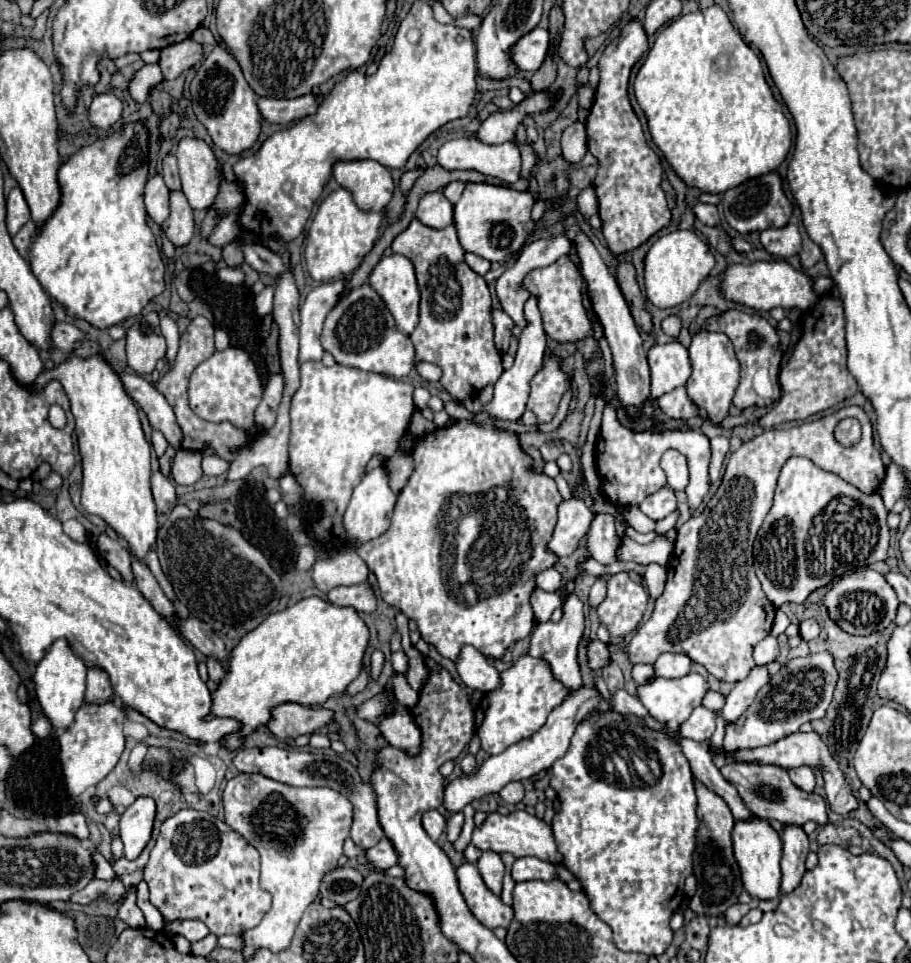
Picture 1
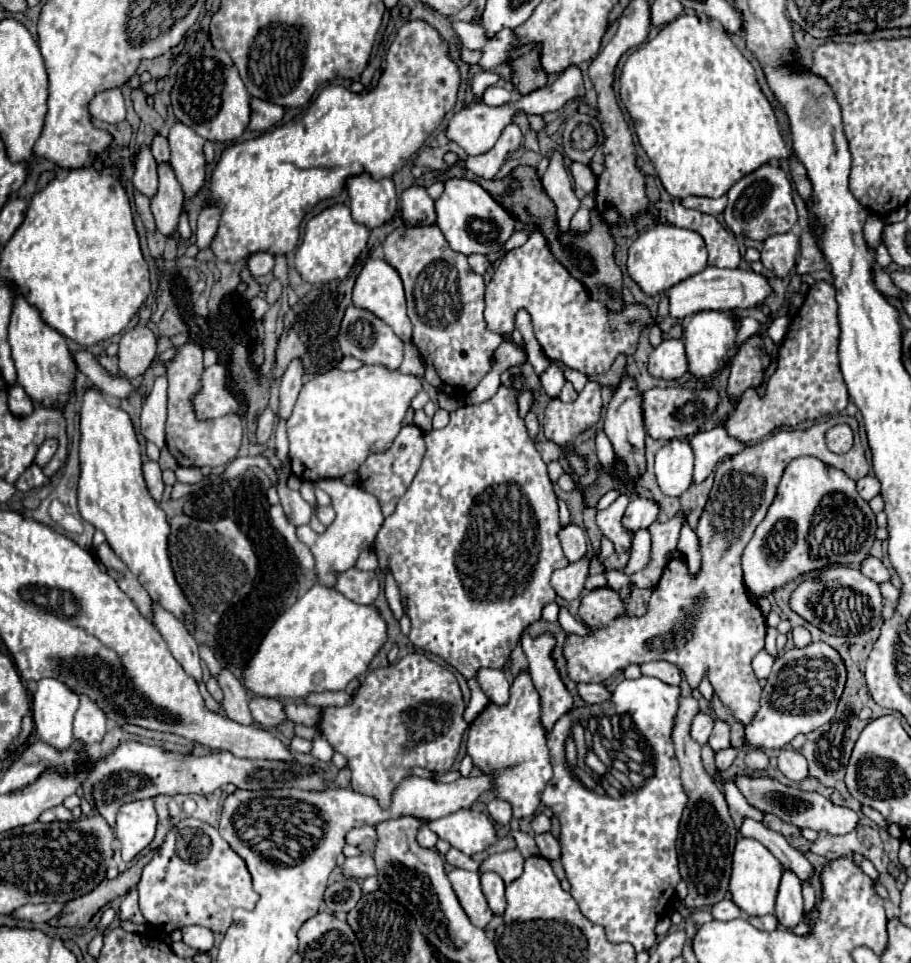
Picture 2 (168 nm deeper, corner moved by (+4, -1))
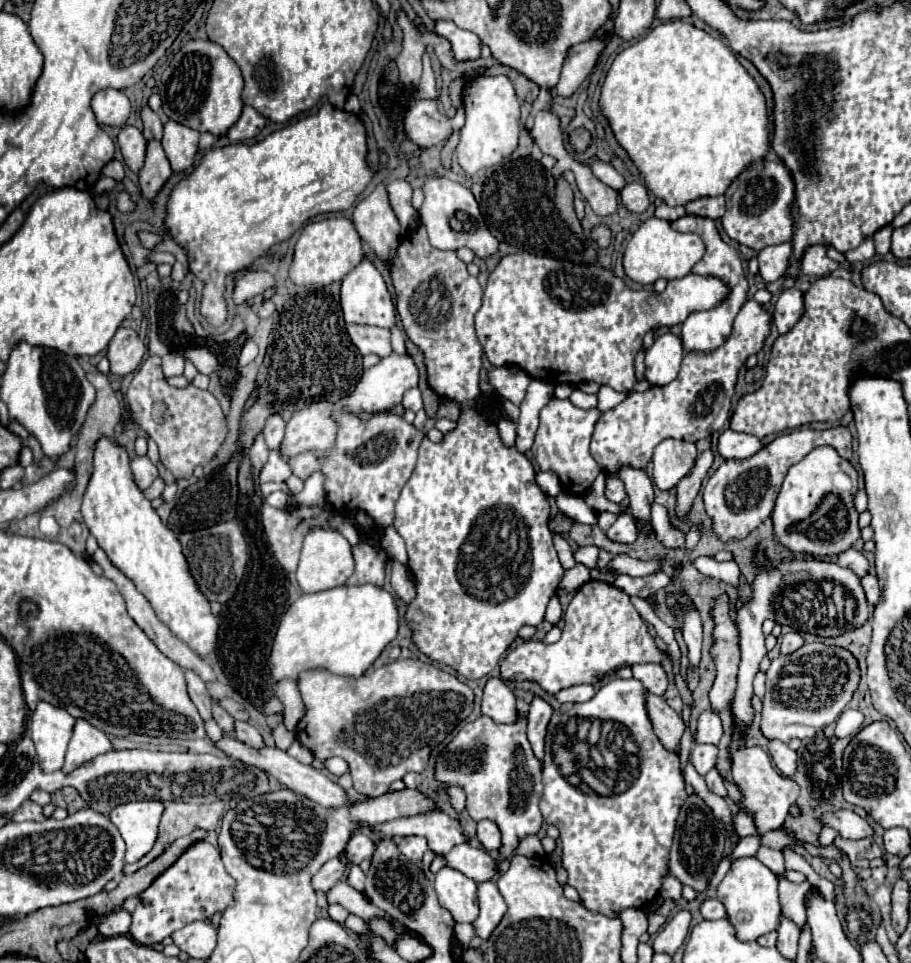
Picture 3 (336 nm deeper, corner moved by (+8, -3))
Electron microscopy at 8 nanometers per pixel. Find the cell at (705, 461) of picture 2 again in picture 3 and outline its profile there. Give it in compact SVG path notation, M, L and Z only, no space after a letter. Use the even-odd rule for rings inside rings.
M725 429L717 441L717 451L723 459L747 459L755 455L761 447L763 445L757 437L747 433L737 433L731 429Z

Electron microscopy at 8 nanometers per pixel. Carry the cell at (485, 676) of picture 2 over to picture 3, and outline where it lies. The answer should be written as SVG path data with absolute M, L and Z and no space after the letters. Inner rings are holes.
M491 677L483 689L481 699L483 715L491 717L495 723L513 723L517 715L515 695L499 677Z

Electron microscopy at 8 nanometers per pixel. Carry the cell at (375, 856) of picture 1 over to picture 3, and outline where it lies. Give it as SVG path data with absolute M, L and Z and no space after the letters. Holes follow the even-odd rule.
M331 859L329 863L325 863L325 867L321 867L321 871L315 873L313 889L327 893L329 889L333 889L337 881L341 881L343 875L345 875L345 865L339 859Z

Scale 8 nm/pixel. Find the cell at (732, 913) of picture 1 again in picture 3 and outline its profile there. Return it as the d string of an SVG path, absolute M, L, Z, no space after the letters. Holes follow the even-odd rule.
M707 899L701 905L701 915L703 915L703 919L723 919L723 917L727 917L727 911L725 911L725 907L723 907L721 901Z

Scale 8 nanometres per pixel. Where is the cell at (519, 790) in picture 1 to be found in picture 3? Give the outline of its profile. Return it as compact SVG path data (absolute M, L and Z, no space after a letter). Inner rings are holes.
M489 819L479 821L477 823L477 837L487 851L493 851L493 849L501 847L501 831L499 831L495 821L489 821Z

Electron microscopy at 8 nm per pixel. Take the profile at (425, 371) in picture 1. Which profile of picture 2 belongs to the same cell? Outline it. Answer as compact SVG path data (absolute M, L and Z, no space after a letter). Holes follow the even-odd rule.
M411 341L405 343L405 359L403 359L399 371L411 373L411 375L417 375L417 377L423 377L423 373L425 373L425 363L423 363L417 347Z

